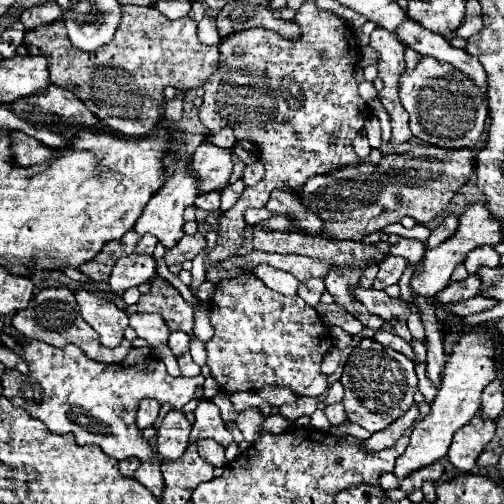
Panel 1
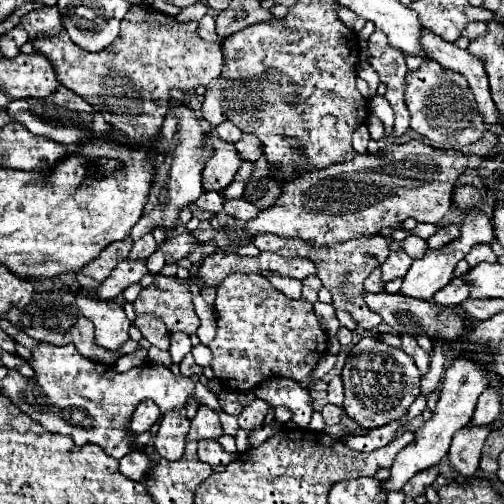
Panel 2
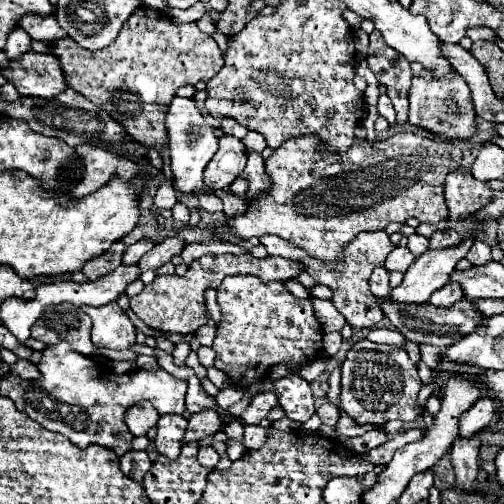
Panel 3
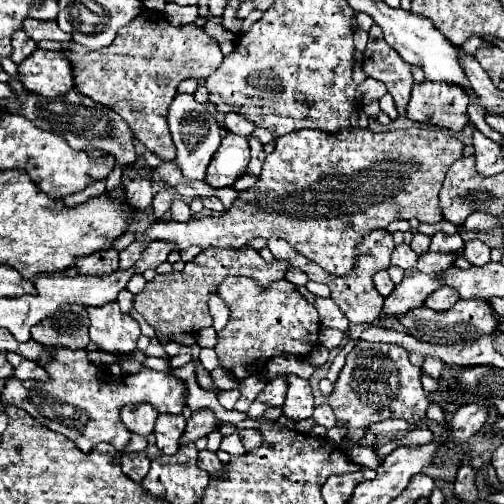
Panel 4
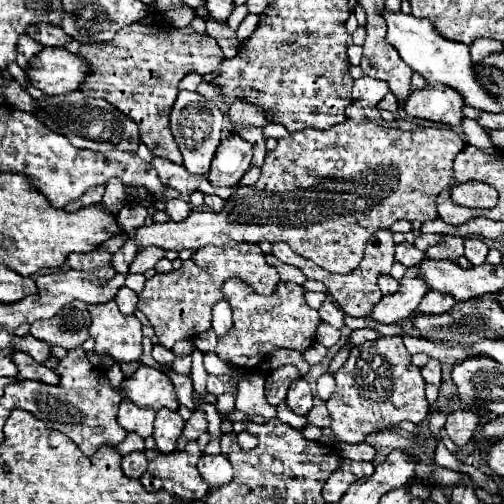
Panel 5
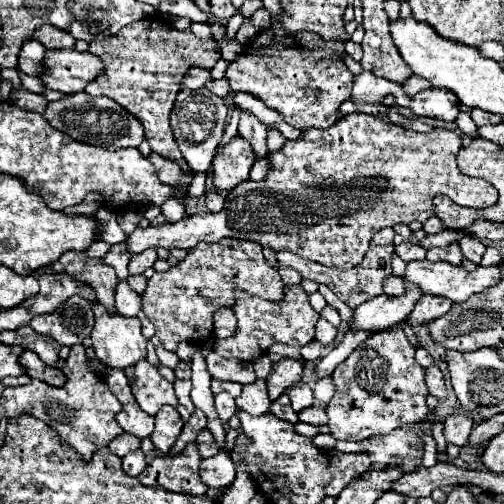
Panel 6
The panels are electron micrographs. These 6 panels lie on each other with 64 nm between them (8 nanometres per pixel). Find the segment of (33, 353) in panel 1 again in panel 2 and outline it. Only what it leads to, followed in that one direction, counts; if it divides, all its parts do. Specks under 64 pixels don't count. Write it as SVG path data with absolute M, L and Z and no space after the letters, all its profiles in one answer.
M42 342L40 348L32 352L30 366L36 376L24 378L16 372L6 374L2 380L2 394L48 432L66 434L76 446L98 444L114 458L122 458L136 448L132 430L128 430L128 420L142 400L154 400L164 414L180 412L194 392L190 378L182 374L176 376L164 366L142 364L120 374L112 366L84 358L72 344L54 346Z

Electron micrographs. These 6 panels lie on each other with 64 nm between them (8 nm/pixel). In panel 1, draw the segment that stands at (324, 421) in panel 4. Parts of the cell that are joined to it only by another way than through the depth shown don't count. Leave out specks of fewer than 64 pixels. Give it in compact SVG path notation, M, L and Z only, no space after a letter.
M330 404L330 406L326 406L326 408L324 408L324 412L326 412L326 416L328 416L328 422L330 422L330 424L342 424L342 422L346 422L346 420L348 420L342 404Z

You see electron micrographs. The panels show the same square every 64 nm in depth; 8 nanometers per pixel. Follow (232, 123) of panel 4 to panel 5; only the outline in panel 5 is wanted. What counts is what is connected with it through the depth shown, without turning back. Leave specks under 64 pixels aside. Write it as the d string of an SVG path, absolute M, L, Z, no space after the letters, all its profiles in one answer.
M236 98L228 110L228 116L230 120L234 122L236 130L240 126L246 126L246 124L256 124L256 126L266 126L268 124L268 116L266 116L266 110L262 110L260 106L256 104L250 104L242 98Z

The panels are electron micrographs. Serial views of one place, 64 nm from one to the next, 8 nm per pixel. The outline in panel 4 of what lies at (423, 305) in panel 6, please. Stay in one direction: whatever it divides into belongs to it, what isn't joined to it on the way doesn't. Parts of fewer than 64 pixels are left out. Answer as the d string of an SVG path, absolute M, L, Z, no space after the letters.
M438 288L436 292L432 292L432 296L428 296L428 300L424 302L424 306L436 310L436 312L444 312L448 308L452 308L458 302L458 294L456 290L452 292L452 288Z

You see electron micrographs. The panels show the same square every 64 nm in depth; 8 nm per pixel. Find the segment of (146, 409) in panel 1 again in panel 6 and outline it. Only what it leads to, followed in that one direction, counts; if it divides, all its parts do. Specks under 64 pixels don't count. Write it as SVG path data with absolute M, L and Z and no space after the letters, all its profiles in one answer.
M130 402L124 404L124 408L116 414L116 422L122 426L126 434L132 434L136 438L148 438L154 430L154 416L140 410L138 404Z

